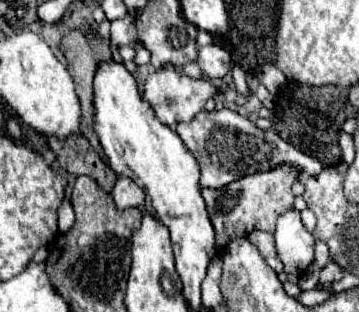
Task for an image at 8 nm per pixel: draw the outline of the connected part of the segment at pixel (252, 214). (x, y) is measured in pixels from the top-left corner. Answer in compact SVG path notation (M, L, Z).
M280 164L268 172L256 172L256 174L244 176L242 180L236 180L216 190L202 188L202 196L206 200L210 220L216 230L216 248L222 250L230 238L248 236L254 230L264 230L272 234L276 228L276 218L294 202L292 184L298 182L298 176L300 176L298 168Z

